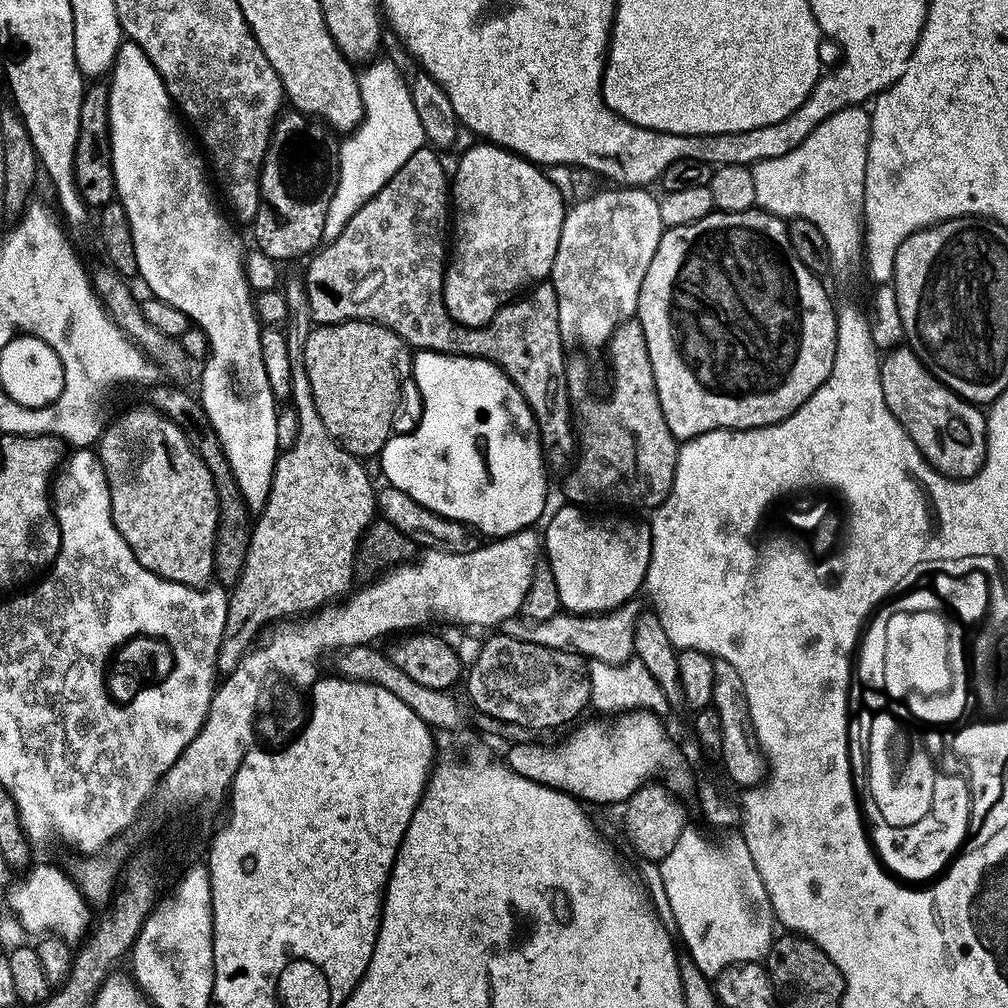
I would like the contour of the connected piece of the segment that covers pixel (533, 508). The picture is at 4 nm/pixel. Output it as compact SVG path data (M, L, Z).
M423 350L413 355L410 376L416 379L424 409L413 432L393 434L380 451L378 463L388 479L385 481L431 512L467 524L484 538L531 529L548 500L549 473L540 447L540 427L514 382L498 365L480 356L447 356Z

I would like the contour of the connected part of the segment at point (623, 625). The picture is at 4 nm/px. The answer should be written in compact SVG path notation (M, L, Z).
M629 602L613 611L601 612L599 615L576 615L561 610L549 620L532 622L522 632L523 639L533 640L535 644L557 648L563 652L579 652L585 658L610 664L622 664L634 656L634 634L638 608Z

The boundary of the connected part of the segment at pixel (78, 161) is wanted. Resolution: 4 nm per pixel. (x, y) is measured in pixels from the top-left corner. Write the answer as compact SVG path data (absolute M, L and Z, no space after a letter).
M92 82L84 89L82 110L78 110L78 142L74 150L74 182L89 209L98 210L117 199L112 169L112 143L108 133L108 84Z

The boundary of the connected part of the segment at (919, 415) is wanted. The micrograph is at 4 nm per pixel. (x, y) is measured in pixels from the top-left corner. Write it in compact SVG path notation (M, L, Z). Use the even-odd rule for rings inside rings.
M907 346L883 353L880 381L882 398L890 414L894 414L902 430L910 434L926 464L951 480L968 480L978 474L988 449L988 422L985 413L977 405L947 388Z

